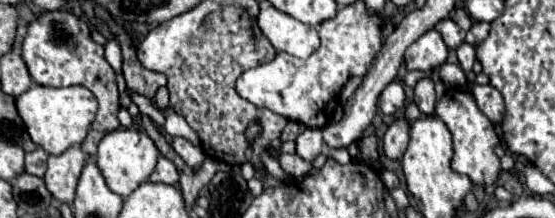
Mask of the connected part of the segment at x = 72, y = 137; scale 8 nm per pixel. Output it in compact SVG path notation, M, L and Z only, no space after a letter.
M33 83L29 91L17 97L17 111L33 143L43 147L49 155L61 155L69 147L83 143L97 115L97 99L89 89L81 85L55 89L55 87L43 87L43 85Z

